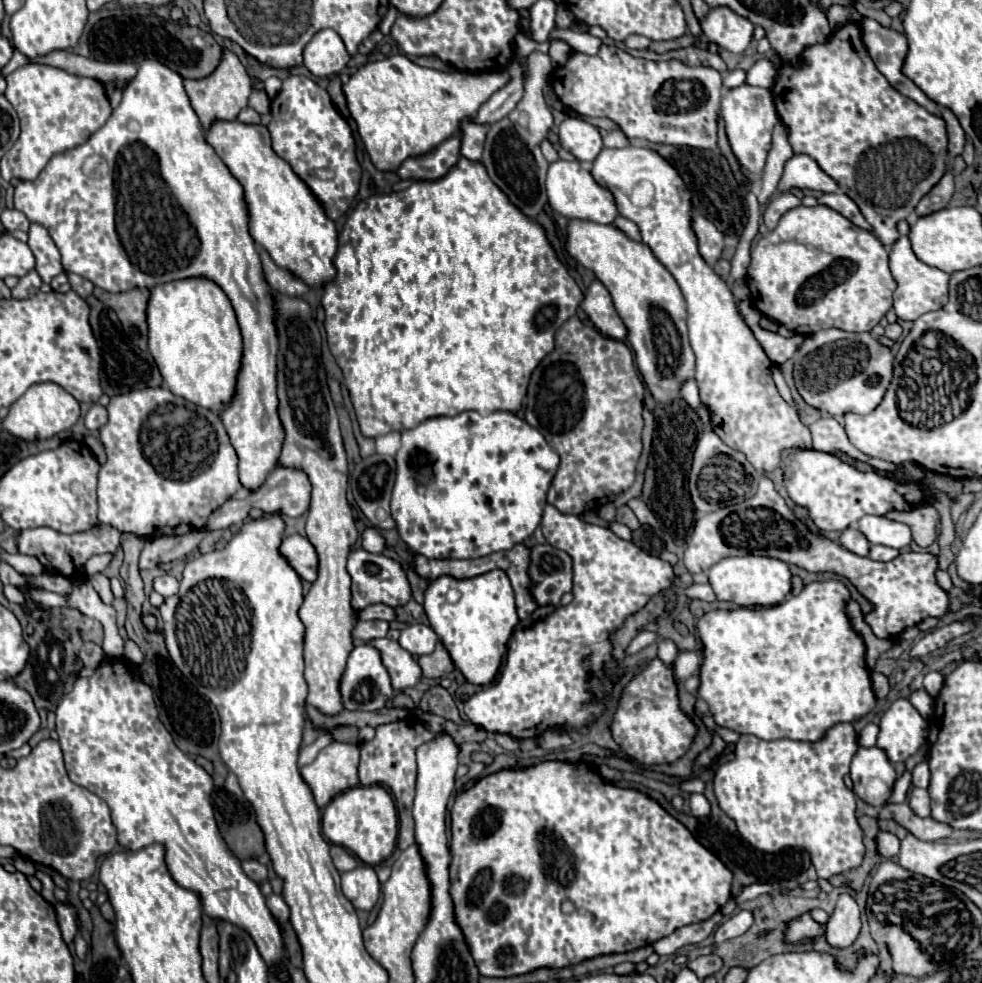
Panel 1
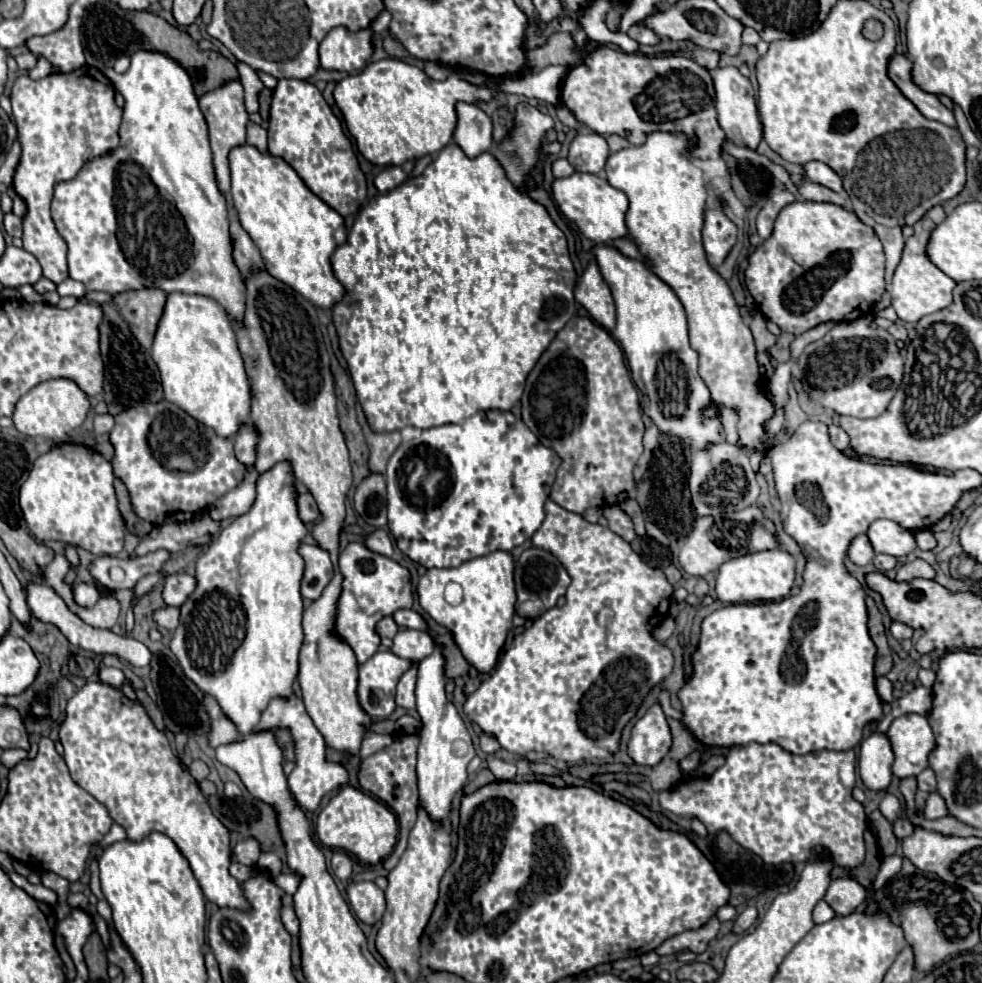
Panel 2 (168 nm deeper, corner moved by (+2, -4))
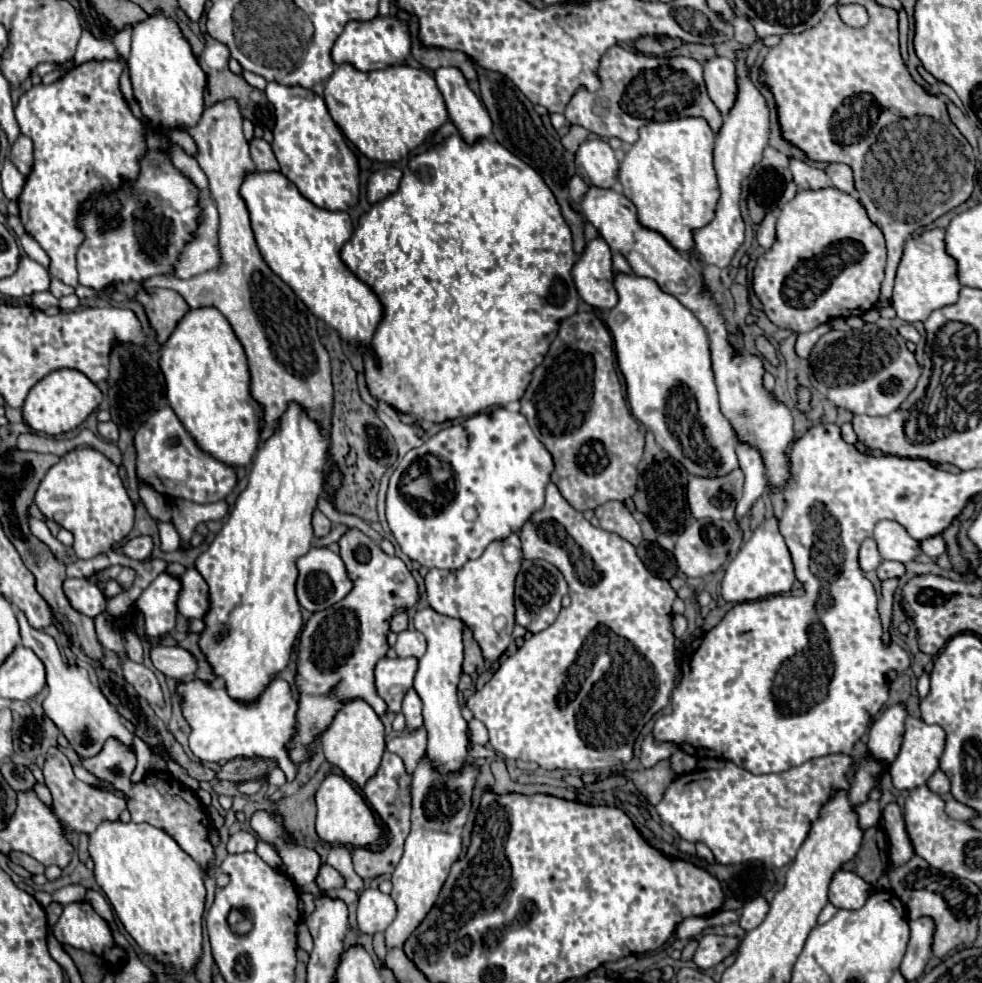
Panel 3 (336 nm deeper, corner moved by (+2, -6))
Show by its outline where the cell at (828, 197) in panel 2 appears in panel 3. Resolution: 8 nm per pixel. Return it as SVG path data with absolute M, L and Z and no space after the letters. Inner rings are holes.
M791 160L791 174L793 174L793 182L801 188L801 190L823 190L829 188L829 178L825 176L823 170L807 164L807 162L799 162L799 160Z

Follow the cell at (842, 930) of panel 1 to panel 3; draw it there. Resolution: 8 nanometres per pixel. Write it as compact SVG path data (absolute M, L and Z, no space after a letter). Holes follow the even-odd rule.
M837 870L829 886L829 902L835 908L843 908L843 910L861 908L867 902L869 894L871 894L871 886L865 880L861 880L857 874L845 870Z

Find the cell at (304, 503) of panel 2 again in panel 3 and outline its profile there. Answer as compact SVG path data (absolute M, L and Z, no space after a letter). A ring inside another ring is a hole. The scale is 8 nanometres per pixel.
M315 510L315 512L313 512L313 530L315 530L315 536L317 536L317 538L327 536L331 528L333 528L331 520L329 520L321 510Z

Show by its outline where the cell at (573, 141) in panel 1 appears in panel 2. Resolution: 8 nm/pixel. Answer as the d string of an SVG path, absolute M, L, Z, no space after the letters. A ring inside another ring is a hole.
M579 132L569 146L569 164L577 172L589 172L603 176L605 162L609 158L609 146L601 134Z

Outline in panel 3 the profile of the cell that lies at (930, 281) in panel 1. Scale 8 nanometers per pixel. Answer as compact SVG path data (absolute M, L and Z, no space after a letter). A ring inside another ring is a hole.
M933 228L933 230L925 230L917 238L909 238L905 242L903 258L899 262L897 276L895 276L891 304L897 312L897 316L909 324L919 322L919 320L925 322L931 312L957 302L961 284L957 280L955 260L945 252L943 238L945 238L945 230Z

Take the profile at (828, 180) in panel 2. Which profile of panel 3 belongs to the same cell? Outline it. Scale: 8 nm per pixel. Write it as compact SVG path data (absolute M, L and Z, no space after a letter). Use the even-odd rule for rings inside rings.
M829 164L825 168L825 174L829 176L831 180L831 186L841 190L841 192L847 192L851 196L855 196L855 188L853 188L853 172L847 164Z

